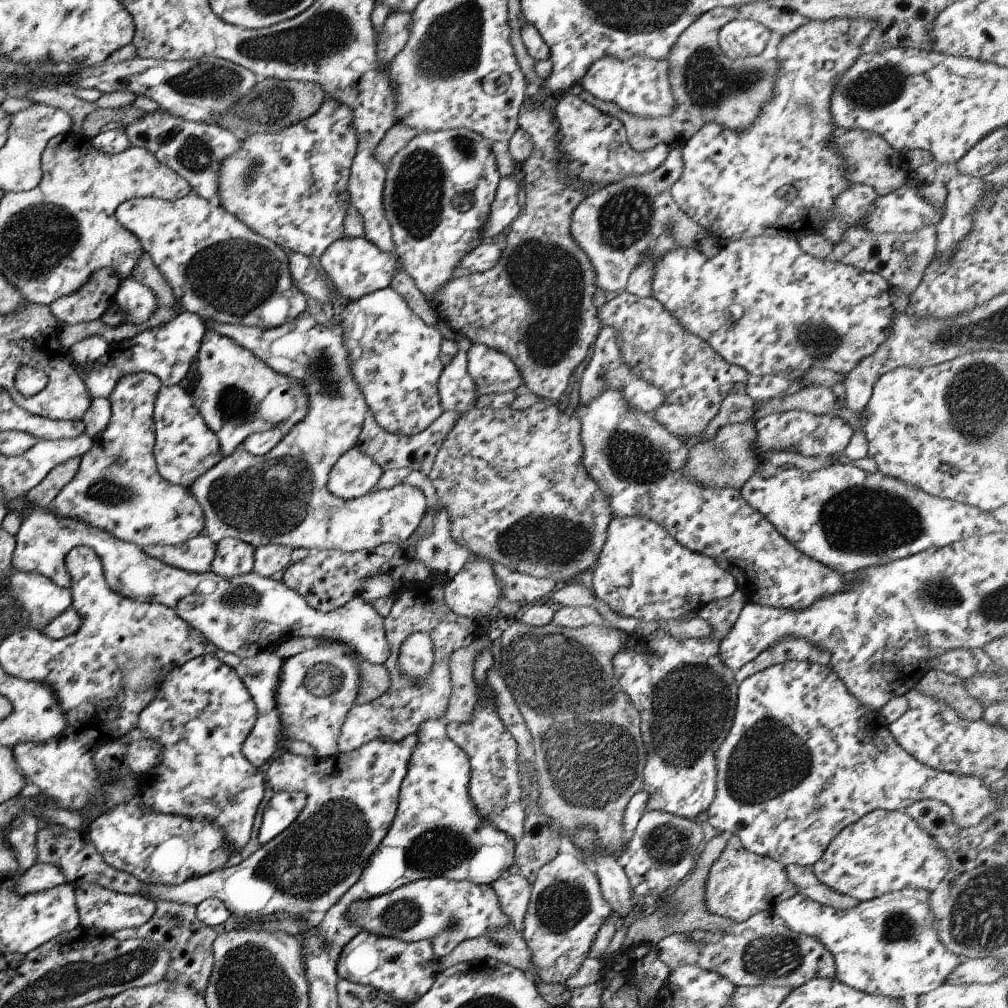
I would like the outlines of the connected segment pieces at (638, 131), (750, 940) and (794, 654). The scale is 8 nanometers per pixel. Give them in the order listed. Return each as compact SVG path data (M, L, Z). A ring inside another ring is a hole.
M715 7L702 15L699 15L673 43L670 52L666 58L668 64L667 78L670 84L671 94L674 100L671 112L667 116L648 118L648 116L640 117L631 113L622 111L613 103L596 99L595 96L583 90L580 83L571 86L568 94L579 95L581 100L587 104L594 106L597 110L604 112L612 117L617 117L626 130L626 139L630 147L634 151L644 151L656 144L663 143L671 148L681 148L684 142L699 130L706 122L715 121L730 129L747 128L755 115L759 112L763 102L769 100L772 94L772 78L778 64L775 59L764 60L760 55L748 58L730 59L726 57L718 45L718 30L730 20L738 18L736 7Z
M773 910L759 911L720 933L722 934L722 939L718 943L701 943L700 946L687 939L684 933L673 933L662 938L655 945L657 958L662 963L665 963L671 971L683 965L695 965L696 967L716 972L719 976L727 979L734 987L754 987L768 981L776 981L779 985L794 989L817 976L833 979L836 973L833 957L823 944L815 937L787 928L783 920Z
M785 639L779 641L774 647L761 651L759 656L736 670L734 679L739 684L744 678L757 671L787 661L805 661L827 667L829 659L830 655L827 651L813 647L812 644L803 639Z

